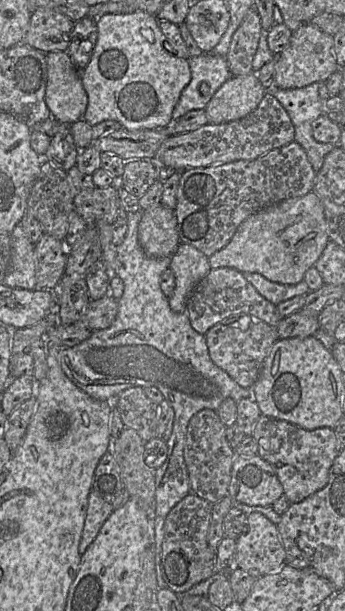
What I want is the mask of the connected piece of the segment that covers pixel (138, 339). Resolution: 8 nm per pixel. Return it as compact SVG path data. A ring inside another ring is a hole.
M142 212L127 214L127 234L117 249L116 268L112 276L118 276L124 284L123 295L118 299L118 312L112 325L103 330L94 330L91 336L80 344L59 351L59 363L65 375L90 397L112 402L124 390L132 387L158 388L174 410L173 430L166 442L167 458L162 466L154 471L155 508L154 508L154 548L155 571L159 589L167 588L162 576L161 556L163 528L170 510L191 492L187 467L184 461L184 446L187 426L190 419L203 409L217 410L226 398L235 402L252 398L252 388L237 384L224 370L210 358L205 335L196 332L190 323L188 314L175 313L169 306L169 299L160 288L160 277L169 268L171 256L152 258L146 255L138 241L138 225Z

